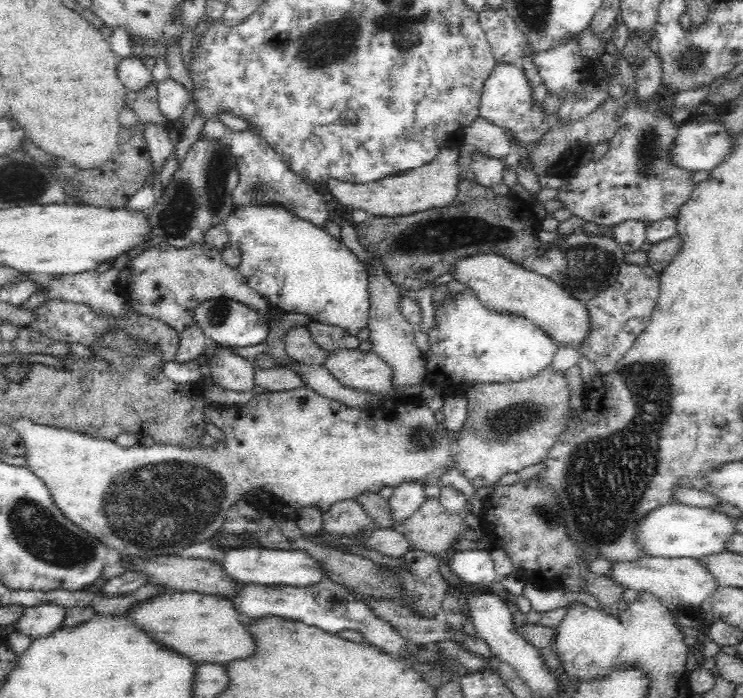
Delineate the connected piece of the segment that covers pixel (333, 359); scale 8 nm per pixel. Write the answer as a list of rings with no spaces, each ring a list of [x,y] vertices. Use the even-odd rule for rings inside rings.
[[[340,348],[328,351],[326,360],[321,364],[346,387],[370,393],[393,393],[392,369],[372,350]]]

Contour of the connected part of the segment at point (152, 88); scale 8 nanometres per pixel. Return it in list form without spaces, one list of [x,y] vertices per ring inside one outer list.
[[[153,79],[144,88],[138,88],[135,93],[125,96],[124,104],[132,109],[141,122],[151,125],[169,124],[166,117],[158,109],[158,82]]]

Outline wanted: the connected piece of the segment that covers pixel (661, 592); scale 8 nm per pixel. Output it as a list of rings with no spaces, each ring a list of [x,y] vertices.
[[[640,556],[636,561],[610,561],[610,572],[606,575],[610,581],[622,588],[636,591],[650,591],[654,597],[673,602],[678,608],[698,610],[699,604],[710,596],[718,586],[707,566],[693,558],[662,558]]]

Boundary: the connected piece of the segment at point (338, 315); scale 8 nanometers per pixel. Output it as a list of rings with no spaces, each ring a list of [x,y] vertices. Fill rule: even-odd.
[[[252,205],[232,211],[225,221],[229,244],[241,252],[237,269],[247,286],[280,308],[284,313],[305,314],[311,321],[347,330],[352,336],[367,328],[371,308],[370,274],[360,260],[340,238],[331,236],[325,228],[292,215],[280,205]]]

